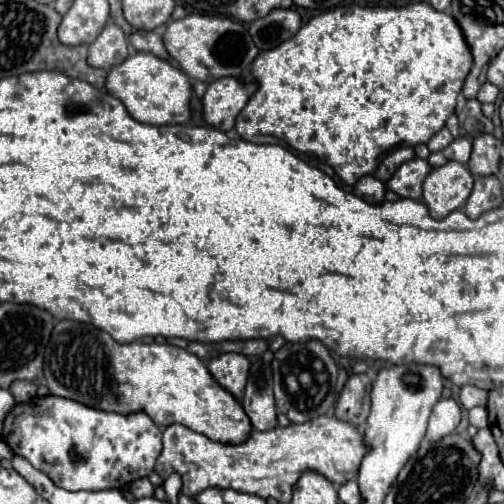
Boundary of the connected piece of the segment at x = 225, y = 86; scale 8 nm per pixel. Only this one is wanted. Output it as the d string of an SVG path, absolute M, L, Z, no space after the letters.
M219 78L211 82L203 96L203 118L223 132L231 130L237 114L243 110L257 86L257 82L243 82L239 78Z

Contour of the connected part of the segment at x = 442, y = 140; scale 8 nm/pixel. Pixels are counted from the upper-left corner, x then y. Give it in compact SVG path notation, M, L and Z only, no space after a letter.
M441 128L431 140L429 140L429 144L427 144L427 148L431 150L431 152L439 152L439 150L443 150L449 142L453 140L453 136L451 136L451 132L447 130L447 128Z

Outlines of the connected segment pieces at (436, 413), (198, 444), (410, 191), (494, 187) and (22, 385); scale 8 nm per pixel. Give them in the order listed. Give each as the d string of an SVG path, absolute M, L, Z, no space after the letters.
M453 398L439 400L433 408L433 414L429 418L427 426L427 438L431 442L437 442L439 438L445 438L447 434L455 432L457 424L461 420L461 408Z
M319 416L311 422L291 424L287 428L277 426L267 432L253 430L249 434L247 442L241 442L241 444L215 442L199 432L193 432L191 428L187 428L183 424L171 424L163 430L163 450L157 458L155 472L163 480L167 476L171 476L171 472L177 472L183 480L181 492L187 494L189 498L197 496L201 490L205 490L209 486L217 486L217 488L233 488L239 492L257 494L261 498L275 498L277 502L291 502L291 488L305 470L315 470L315 472L323 474L325 478L329 478L333 484L343 484L343 482L351 480L353 476L357 476L357 470L359 470L359 464L361 464L361 458L365 456L365 452L367 452L367 446L363 444L363 436L357 432L357 428L347 422L339 422L335 416Z
M413 158L409 162L403 162L395 170L395 174L385 182L385 188L393 190L401 198L421 200L421 186L429 172L431 172L431 166L427 164L427 160Z
M479 176L475 178L473 192L463 208L469 218L479 218L479 214L499 208L503 204L501 182L495 176Z
M15 380L9 388L9 392L13 394L15 402L29 402L31 398L35 398L37 394L37 386L33 382L27 382L27 380Z

